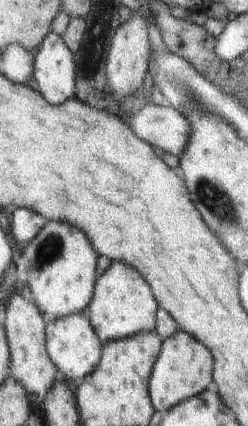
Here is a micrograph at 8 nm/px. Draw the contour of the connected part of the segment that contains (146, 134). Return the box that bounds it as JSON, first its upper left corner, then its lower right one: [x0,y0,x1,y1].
[107,102,191,156]

